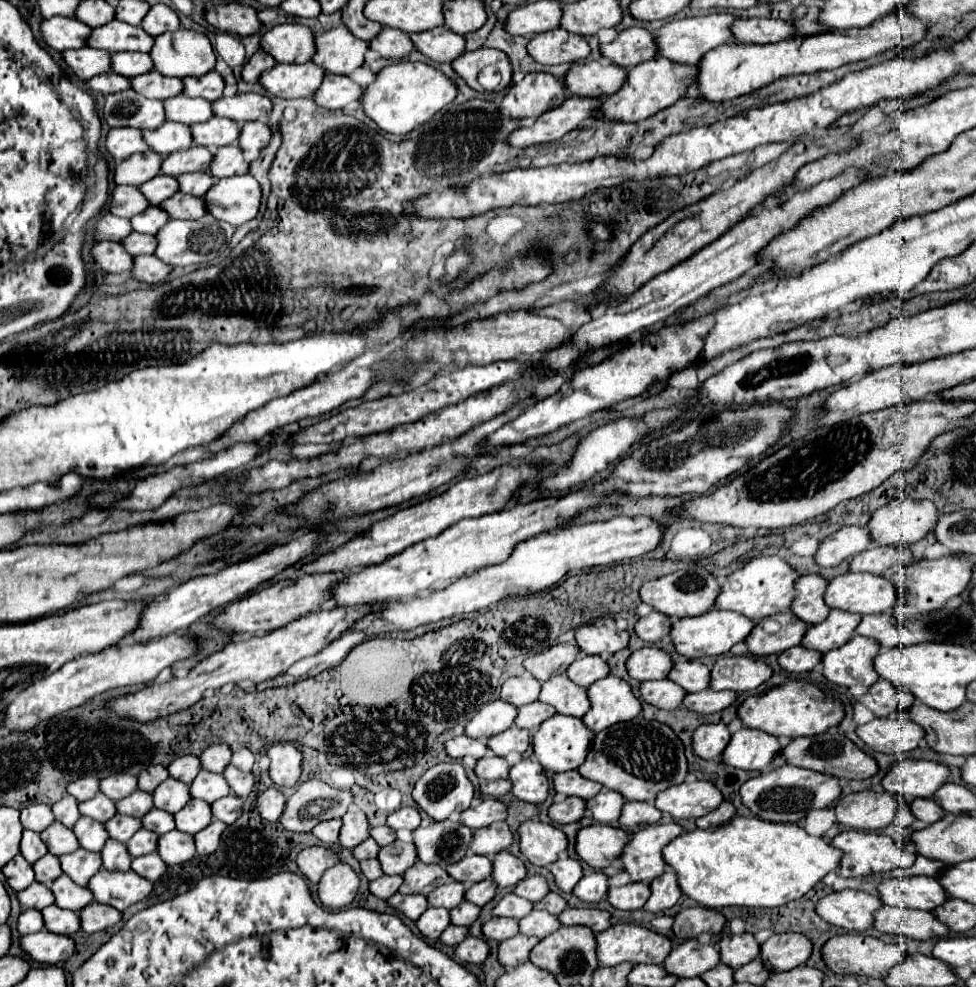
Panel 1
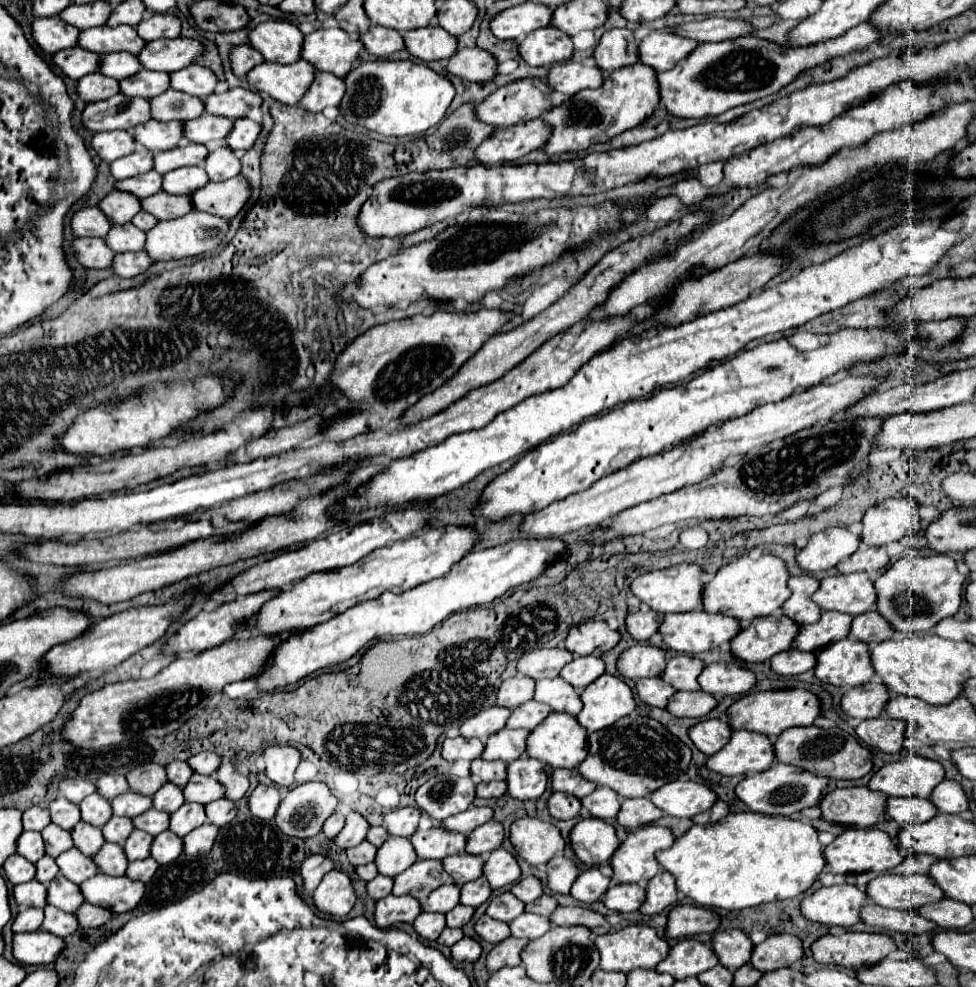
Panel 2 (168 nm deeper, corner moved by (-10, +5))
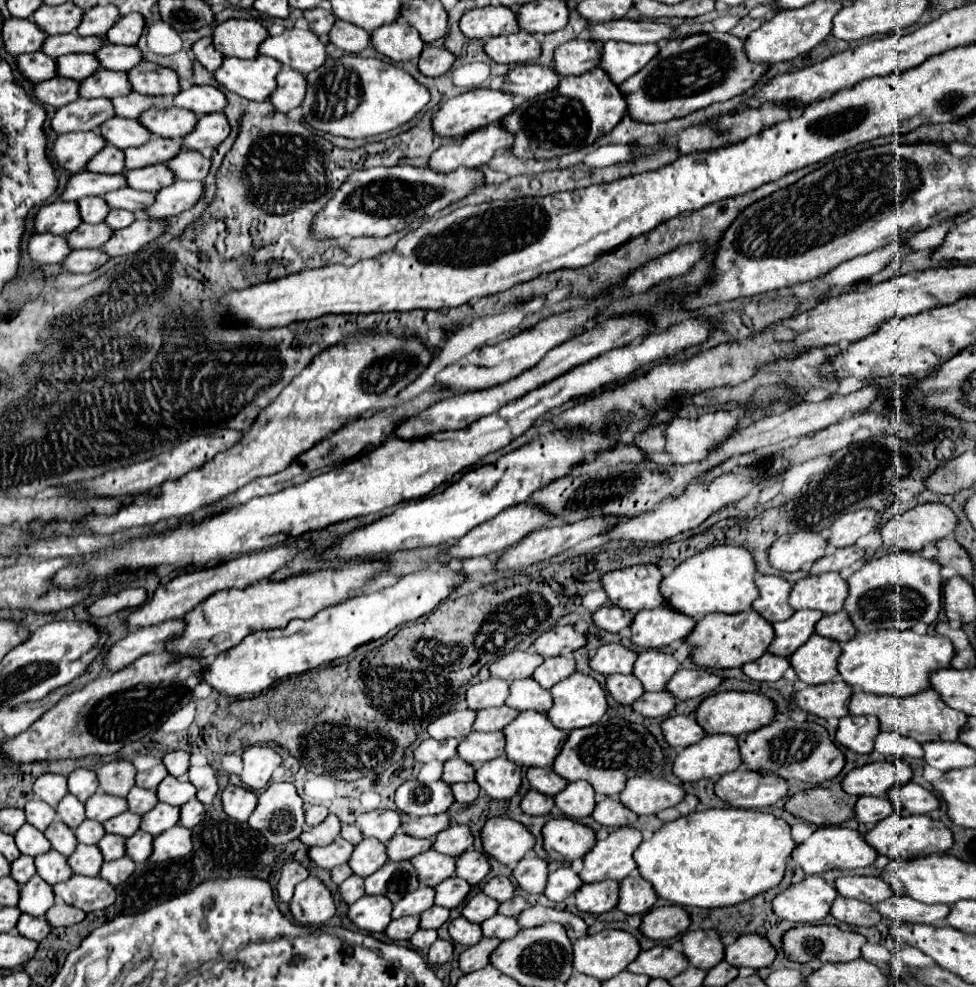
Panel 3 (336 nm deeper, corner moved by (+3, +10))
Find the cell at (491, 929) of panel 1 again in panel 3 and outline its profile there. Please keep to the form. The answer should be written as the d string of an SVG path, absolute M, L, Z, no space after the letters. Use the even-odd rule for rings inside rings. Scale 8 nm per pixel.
M464 917L454 919L454 921L450 923L448 931L450 931L452 941L462 943L462 945L466 945L466 947L476 945L476 943L482 939L482 927L480 927L478 923L472 923L472 921L464 919Z

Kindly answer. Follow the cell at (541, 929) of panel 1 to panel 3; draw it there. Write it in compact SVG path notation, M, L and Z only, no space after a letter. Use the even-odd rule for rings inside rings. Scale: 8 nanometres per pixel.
M496 913L494 917L490 917L482 923L482 931L484 931L484 937L498 937L498 939L506 941L506 939L516 937L516 933L520 933L522 927L516 917L506 917L506 915Z

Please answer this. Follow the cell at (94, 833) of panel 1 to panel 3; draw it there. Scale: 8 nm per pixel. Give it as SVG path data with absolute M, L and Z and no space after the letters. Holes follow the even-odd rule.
M54 819L52 825L44 831L44 835L52 843L52 849L56 849L60 853L66 853L66 855L72 855L74 849L76 849L76 845L78 845L74 829L70 829L68 825L64 825L60 819Z

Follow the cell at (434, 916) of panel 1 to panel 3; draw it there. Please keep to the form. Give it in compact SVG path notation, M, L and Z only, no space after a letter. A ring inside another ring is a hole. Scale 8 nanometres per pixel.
M406 915L406 917L400 917L400 919L394 919L388 929L386 929L386 935L394 941L406 941L408 937L412 937L416 931L420 929L420 917L414 917L414 915Z

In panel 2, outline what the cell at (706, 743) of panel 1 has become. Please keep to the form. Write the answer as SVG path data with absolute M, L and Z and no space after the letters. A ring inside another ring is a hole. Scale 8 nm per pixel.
M723 718L703 720L689 728L689 738L705 756L711 756L729 742L731 728Z

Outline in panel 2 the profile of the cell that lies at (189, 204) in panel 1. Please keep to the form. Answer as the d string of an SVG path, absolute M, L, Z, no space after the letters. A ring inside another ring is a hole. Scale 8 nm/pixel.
M161 190L145 200L141 198L141 208L153 214L157 220L173 220L173 218L181 218L183 214L191 212L193 204L191 204L191 198L187 196L173 196Z

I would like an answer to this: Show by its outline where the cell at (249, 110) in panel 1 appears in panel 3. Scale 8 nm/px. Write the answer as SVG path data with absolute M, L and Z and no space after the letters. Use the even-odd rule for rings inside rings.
M194 85L190 89L180 91L174 97L174 105L188 109L188 111L196 113L198 117L202 117L202 115L214 113L214 111L224 111L224 107L228 105L228 99L218 87L212 87L212 85L198 87L198 85Z

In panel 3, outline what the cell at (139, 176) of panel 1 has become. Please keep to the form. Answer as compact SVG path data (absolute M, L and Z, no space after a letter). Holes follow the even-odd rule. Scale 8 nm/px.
M106 145L86 167L94 173L122 173L124 171L124 151L114 145Z

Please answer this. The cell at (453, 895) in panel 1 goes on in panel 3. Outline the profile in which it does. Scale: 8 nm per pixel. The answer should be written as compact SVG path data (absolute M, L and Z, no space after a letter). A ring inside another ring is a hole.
M428 885L418 887L416 891L408 893L408 897L404 897L400 903L394 905L392 917L398 919L398 917L404 917L404 915L424 913L426 909L430 909L434 905L434 895L436 895L436 891L432 887L428 887Z

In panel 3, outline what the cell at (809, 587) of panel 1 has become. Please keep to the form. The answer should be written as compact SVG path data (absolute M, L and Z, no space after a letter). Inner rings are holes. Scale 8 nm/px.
M760 575L756 579L756 585L760 589L760 599L754 601L754 609L762 613L762 617L770 623L786 621L794 615L794 609L788 603L792 583L778 575Z

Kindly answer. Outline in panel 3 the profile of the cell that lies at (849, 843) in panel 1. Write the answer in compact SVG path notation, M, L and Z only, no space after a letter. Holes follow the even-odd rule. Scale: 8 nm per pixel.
M818 827L804 843L800 843L792 851L792 859L808 875L824 873L824 871L830 871L830 869L860 869L860 867L872 865L876 861L876 857L878 857L876 849L872 849L864 841L866 839L856 829L848 829L848 827Z

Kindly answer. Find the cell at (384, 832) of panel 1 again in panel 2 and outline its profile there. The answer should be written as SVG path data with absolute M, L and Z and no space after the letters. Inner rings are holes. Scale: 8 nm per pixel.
M377 826L377 828L371 828L371 830L367 832L365 840L367 840L367 842L371 842L373 846L377 846L377 848L379 848L379 846L387 840L387 836L389 836L389 834L387 834L387 830L385 830L383 826Z

